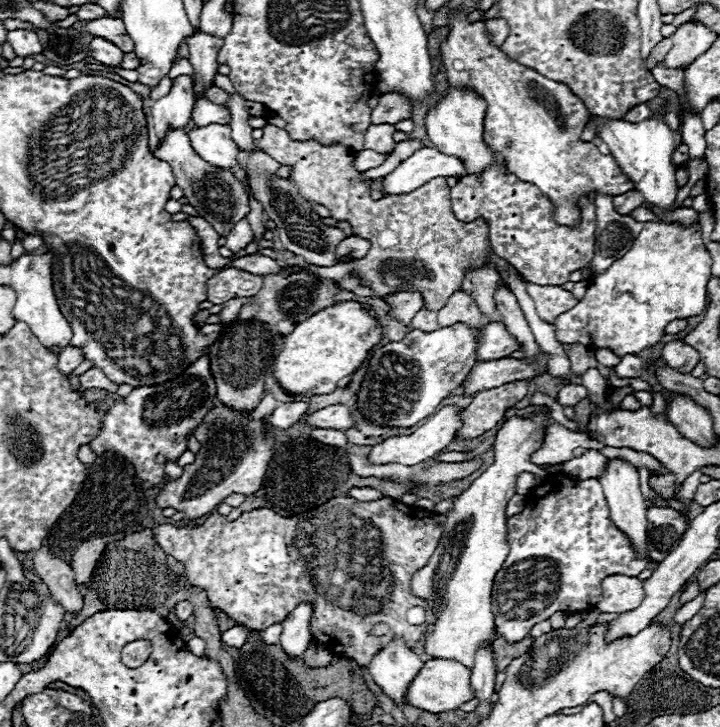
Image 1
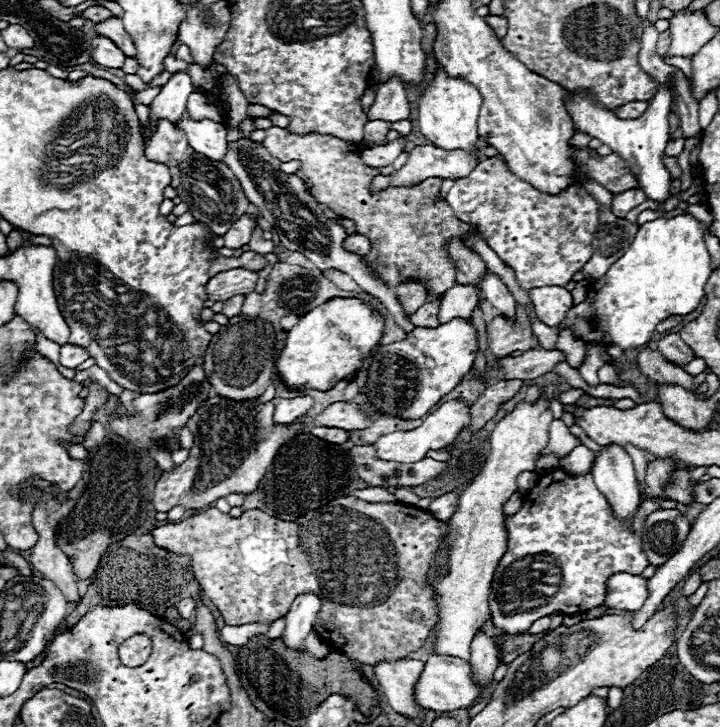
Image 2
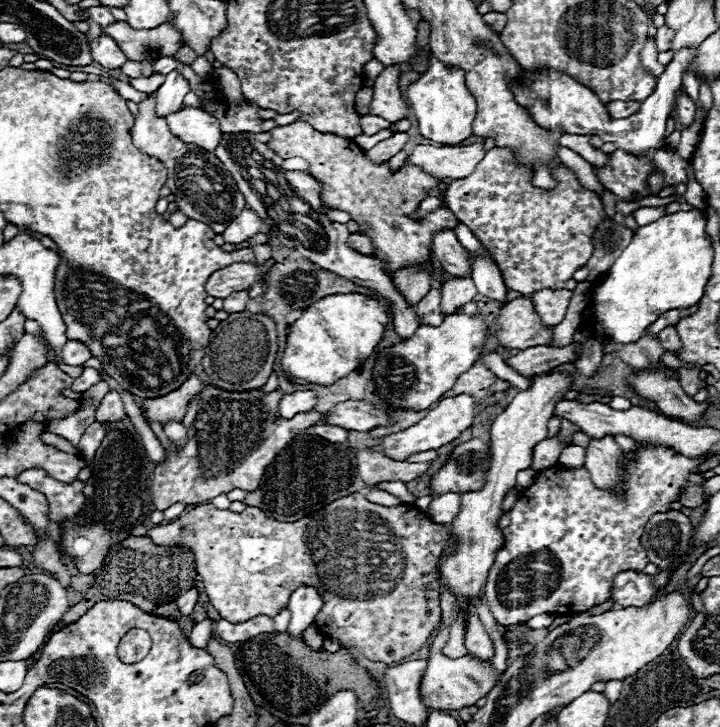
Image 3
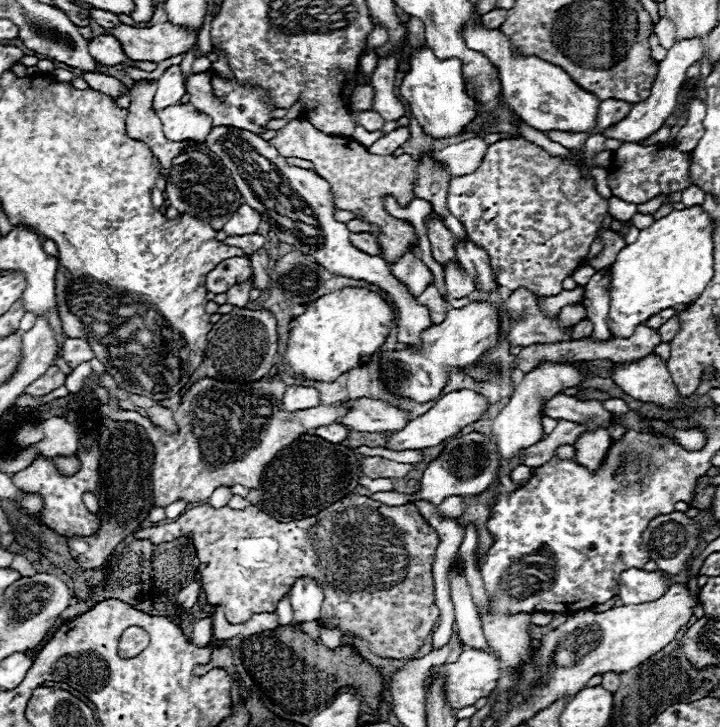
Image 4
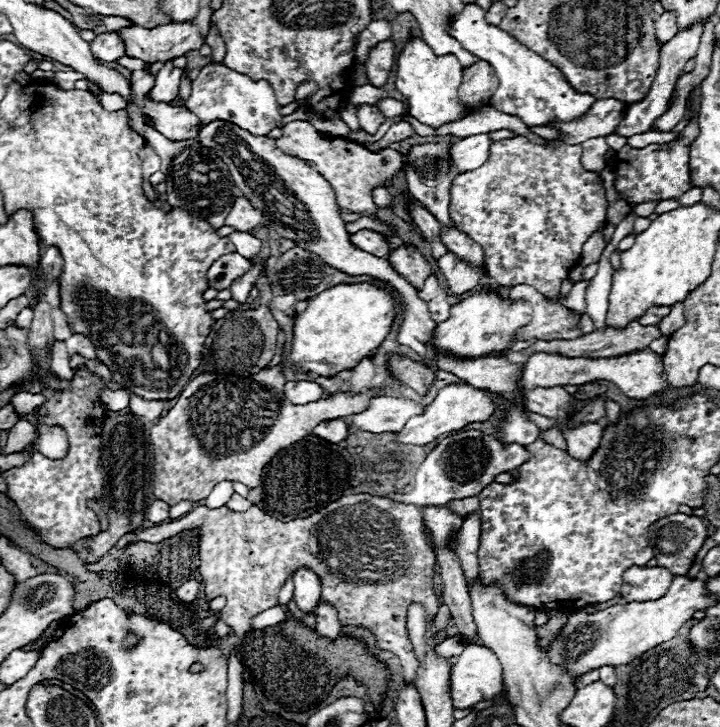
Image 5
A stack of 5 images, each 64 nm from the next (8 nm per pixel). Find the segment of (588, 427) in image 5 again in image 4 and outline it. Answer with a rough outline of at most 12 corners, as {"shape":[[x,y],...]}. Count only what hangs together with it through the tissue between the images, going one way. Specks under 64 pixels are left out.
{"shape":[[608,430],[574,442],[576,462],[596,472],[612,444]]}

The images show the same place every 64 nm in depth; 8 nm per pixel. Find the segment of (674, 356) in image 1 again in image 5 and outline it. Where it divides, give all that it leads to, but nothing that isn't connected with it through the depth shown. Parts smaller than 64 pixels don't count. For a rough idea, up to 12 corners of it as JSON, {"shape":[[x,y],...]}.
{"shape":[[674,304],[672,312],[658,324],[662,336],[674,334],[684,326],[682,304]]}

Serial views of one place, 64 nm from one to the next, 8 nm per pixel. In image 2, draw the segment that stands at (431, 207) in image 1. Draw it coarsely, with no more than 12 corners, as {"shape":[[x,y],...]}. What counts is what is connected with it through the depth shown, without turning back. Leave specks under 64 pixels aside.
{"shape":[[266,128],[260,144],[312,196],[368,236],[370,272],[420,280],[456,284],[460,222],[442,180],[372,194],[378,170],[354,144]]}

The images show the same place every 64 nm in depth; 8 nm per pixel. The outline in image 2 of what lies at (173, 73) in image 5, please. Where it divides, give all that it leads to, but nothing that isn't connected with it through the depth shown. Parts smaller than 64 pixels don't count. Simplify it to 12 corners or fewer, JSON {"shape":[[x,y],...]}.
{"shape":[[176,72],[152,102],[154,122],[176,124],[194,90]]}

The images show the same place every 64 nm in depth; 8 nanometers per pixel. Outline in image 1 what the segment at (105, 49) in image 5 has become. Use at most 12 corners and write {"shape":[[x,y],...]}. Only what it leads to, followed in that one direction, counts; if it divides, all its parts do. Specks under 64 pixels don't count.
{"shape":[[94,38],[88,54],[104,66],[120,66],[124,52]]}

